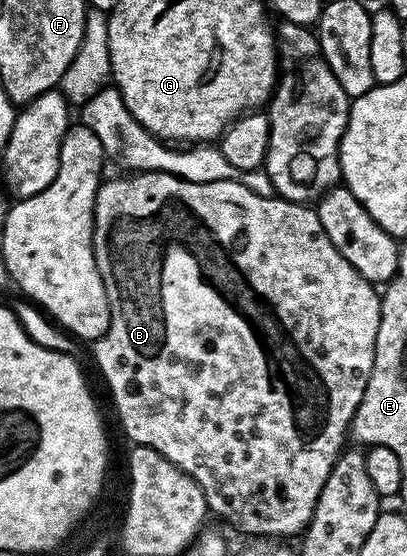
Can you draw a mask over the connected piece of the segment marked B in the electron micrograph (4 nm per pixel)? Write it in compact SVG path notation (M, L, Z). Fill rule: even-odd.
M141 171L129 174L129 176L129 179L110 180L109 178L100 187L97 187L96 204L92 210L92 252L98 260L100 276L104 279L106 297L110 305L110 325L104 336L95 340L94 343L94 347L96 347L96 367L104 374L104 379L108 382L108 391L112 394L112 403L116 406L116 415L120 418L125 433L133 439L131 442L135 446L152 447L162 457L166 457L166 461L170 461L175 467L182 469L182 473L189 475L202 489L202 493L208 502L209 512L213 516L218 515L225 519L234 530L241 531L244 535L252 535L248 537L299 536L312 520L316 502L322 493L322 485L326 485L326 481L330 477L330 469L336 464L336 458L345 446L344 435L346 439L352 426L354 413L366 393L366 385L374 365L374 349L376 348L378 325L380 324L381 296L378 294L377 288L366 282L362 273L358 273L358 269L354 269L354 265L350 265L350 261L346 261L346 257L342 257L342 253L338 253L338 249L334 249L334 241L330 241L330 237L326 237L326 229L322 229L322 221L316 216L315 210L311 206L291 203L290 200L279 197L262 197L258 193L246 189L246 185L239 183L237 179L195 183L161 171Z

